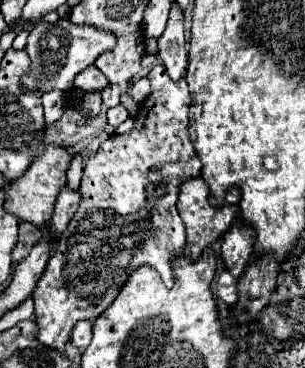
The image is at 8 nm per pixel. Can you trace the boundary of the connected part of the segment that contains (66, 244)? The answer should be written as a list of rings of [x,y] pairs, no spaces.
[[[156,64],[150,70],[148,80],[152,84],[152,92],[140,104],[134,130],[126,136],[110,136],[106,142],[100,144],[96,156],[92,156],[86,162],[80,184],[82,202],[64,234],[60,234],[54,254],[48,260],[48,266],[32,294],[34,316],[38,326],[36,340],[58,352],[64,352],[76,322],[98,318],[114,302],[120,288],[126,284],[128,276],[140,266],[154,268],[164,280],[164,284],[172,286],[172,262],[174,258],[182,256],[186,248],[184,224],[176,212],[176,202],[180,186],[190,178],[200,176],[202,168],[188,136],[190,92],[186,80],[182,78],[180,82],[172,82],[162,64]]]

